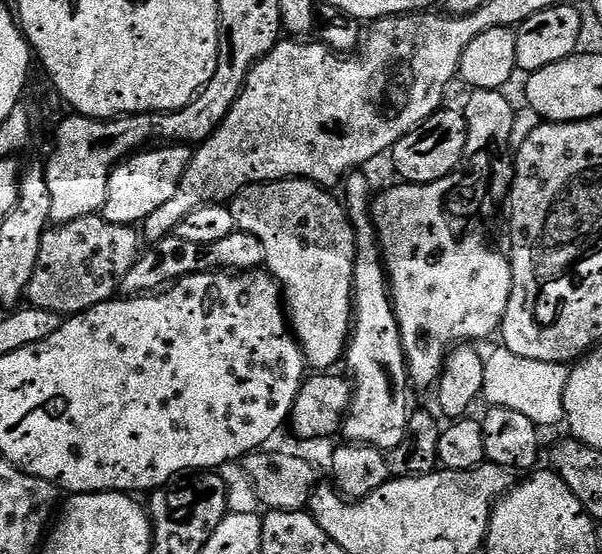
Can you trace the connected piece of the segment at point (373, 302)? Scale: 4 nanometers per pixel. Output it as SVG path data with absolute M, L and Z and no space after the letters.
M354 171L344 178L345 197L343 204L345 214L349 217L351 227L355 231L355 275L353 276L353 327L349 344L343 358L349 364L348 376L351 378L353 398L349 411L345 414L343 437L346 442L355 445L370 445L382 451L399 447L403 443L403 435L407 431L407 423L411 406L409 406L409 367L405 363L403 339L399 331L397 316L393 310L393 299L389 291L389 272L385 269L385 256L381 253L381 243L373 228L373 199L375 188L364 177L364 172Z

